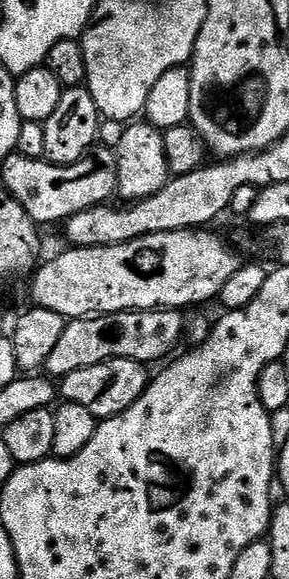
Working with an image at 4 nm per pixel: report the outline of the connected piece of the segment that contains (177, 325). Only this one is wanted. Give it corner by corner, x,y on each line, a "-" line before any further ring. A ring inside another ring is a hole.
148,309
129,313
103,313
93,317
76,317
67,320
64,335
60,335
52,355
48,355
45,372
51,378
61,379
67,377
72,371
80,371
80,367
96,367
96,363
117,357
120,359
131,357
133,361
151,363
150,361
160,360
165,353
172,352
174,344
178,339
180,341
183,335
184,317
177,309

